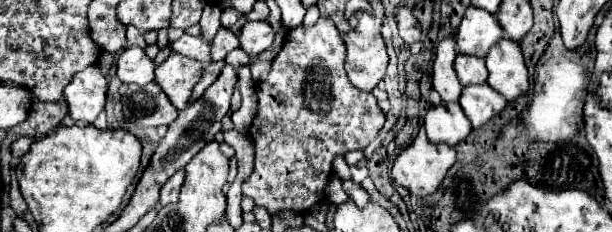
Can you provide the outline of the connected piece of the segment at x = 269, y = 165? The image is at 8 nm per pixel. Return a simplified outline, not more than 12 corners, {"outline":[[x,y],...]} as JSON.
{"outline":[[328,17],[288,31],[256,85],[242,193],[322,199],[332,159],[384,125]]}

